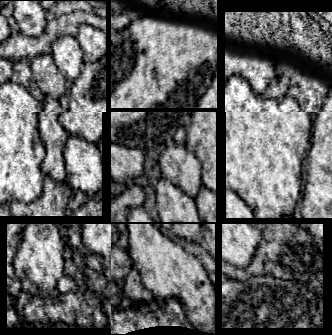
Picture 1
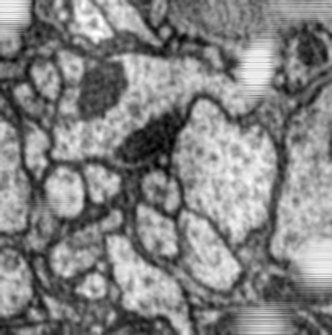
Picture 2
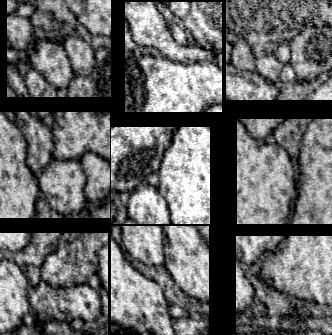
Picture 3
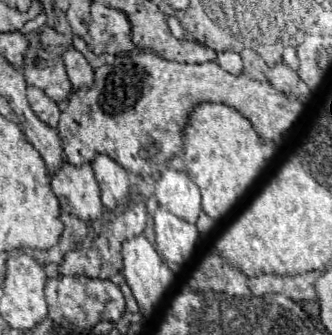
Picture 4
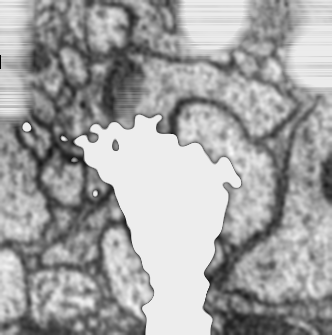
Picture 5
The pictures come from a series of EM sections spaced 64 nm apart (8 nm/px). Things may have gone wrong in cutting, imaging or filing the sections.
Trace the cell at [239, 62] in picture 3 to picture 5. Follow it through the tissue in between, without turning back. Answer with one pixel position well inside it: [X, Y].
[249, 67]

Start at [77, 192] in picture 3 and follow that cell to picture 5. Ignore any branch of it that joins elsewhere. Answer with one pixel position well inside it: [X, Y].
[63, 180]

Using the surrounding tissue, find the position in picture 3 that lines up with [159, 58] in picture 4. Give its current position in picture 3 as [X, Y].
[160, 57]

